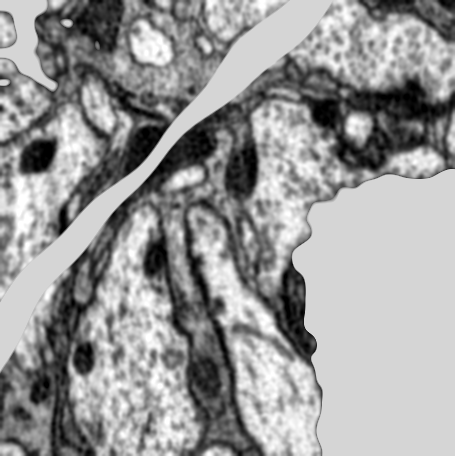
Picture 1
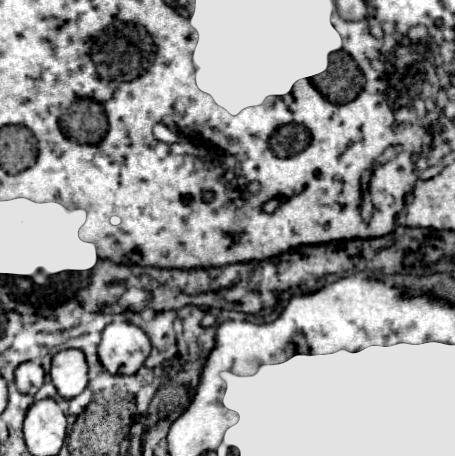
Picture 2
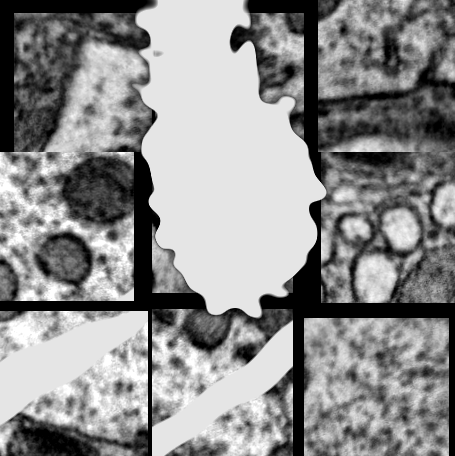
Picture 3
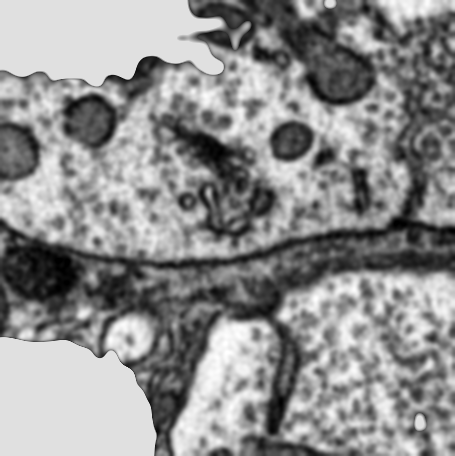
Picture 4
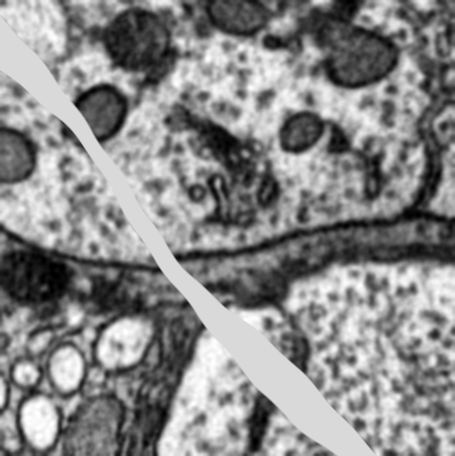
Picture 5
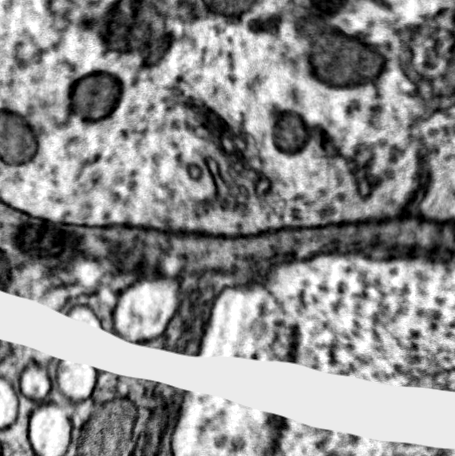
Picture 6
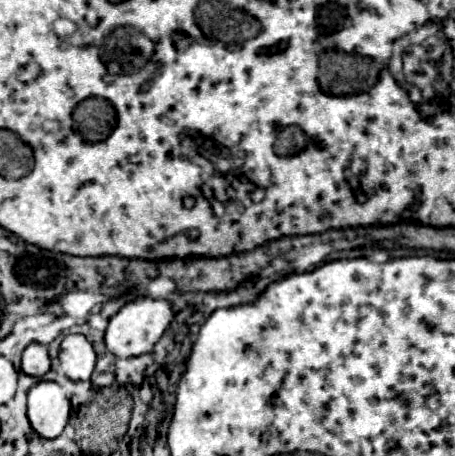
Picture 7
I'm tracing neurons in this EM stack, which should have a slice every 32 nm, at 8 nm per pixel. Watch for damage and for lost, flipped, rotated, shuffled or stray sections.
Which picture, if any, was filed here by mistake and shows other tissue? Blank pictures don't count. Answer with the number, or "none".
1

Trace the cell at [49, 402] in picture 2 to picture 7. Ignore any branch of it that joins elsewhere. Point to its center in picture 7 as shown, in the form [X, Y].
[48, 407]

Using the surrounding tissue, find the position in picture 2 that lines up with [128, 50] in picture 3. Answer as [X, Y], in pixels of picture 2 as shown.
[258, 326]

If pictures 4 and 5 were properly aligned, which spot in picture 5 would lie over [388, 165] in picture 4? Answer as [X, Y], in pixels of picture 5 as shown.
[405, 149]

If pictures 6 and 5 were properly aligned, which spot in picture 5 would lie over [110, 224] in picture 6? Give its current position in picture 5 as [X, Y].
[97, 260]

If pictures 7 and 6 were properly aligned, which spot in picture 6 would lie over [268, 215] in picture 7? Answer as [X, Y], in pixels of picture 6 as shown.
[270, 205]

